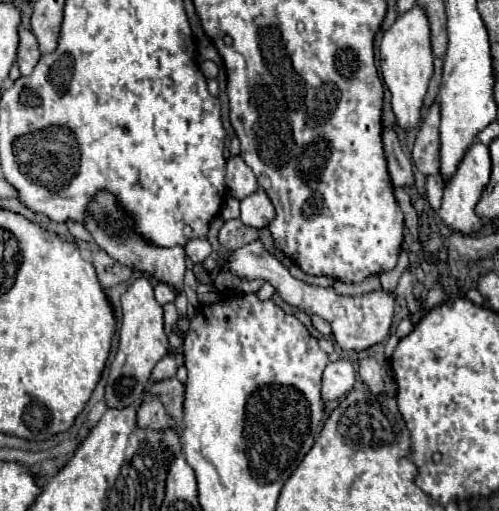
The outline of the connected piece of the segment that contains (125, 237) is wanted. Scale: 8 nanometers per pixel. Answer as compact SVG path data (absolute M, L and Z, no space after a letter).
M97 190L97 194L89 200L89 204L85 208L83 226L89 230L93 242L101 250L105 250L111 258L115 258L119 264L137 268L137 270L157 278L159 282L171 284L175 290L183 288L183 274L185 274L185 250L183 250L183 246L163 248L163 246L155 246L149 240L145 240L135 230L133 216L129 212L125 212L125 208L119 204L119 200L113 192Z

